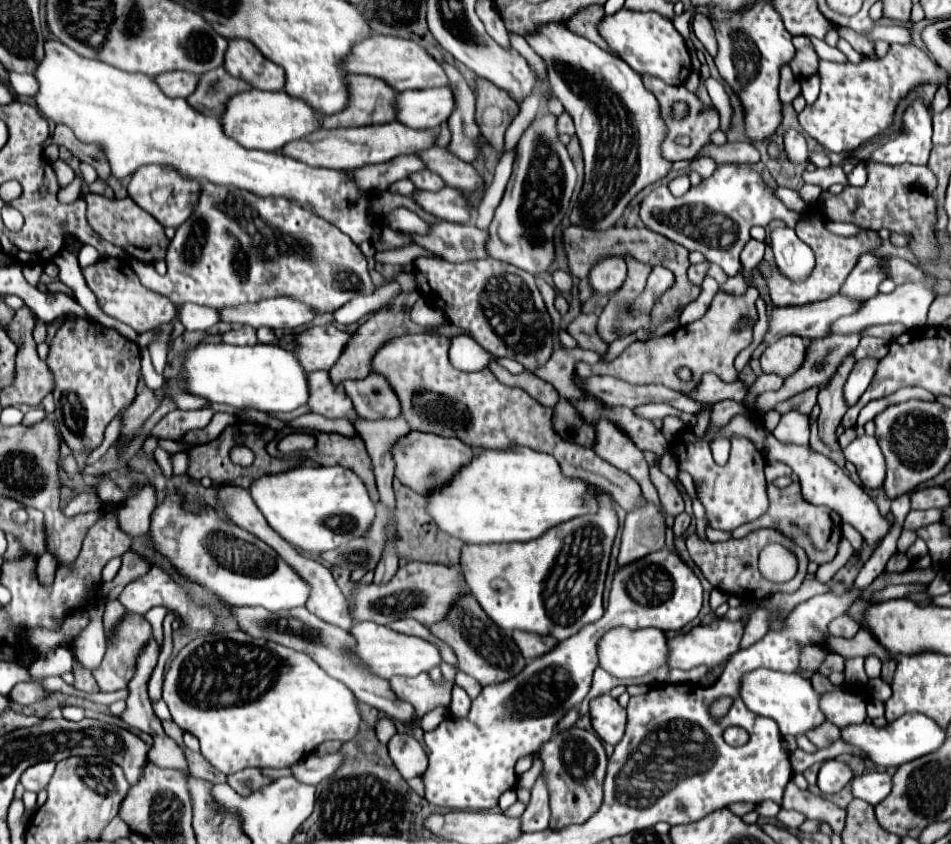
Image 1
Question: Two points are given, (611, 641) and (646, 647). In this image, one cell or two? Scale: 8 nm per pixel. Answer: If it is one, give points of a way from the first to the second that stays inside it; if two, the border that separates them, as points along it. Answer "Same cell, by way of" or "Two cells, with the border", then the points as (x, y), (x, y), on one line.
Same cell, by way of (628, 650)

